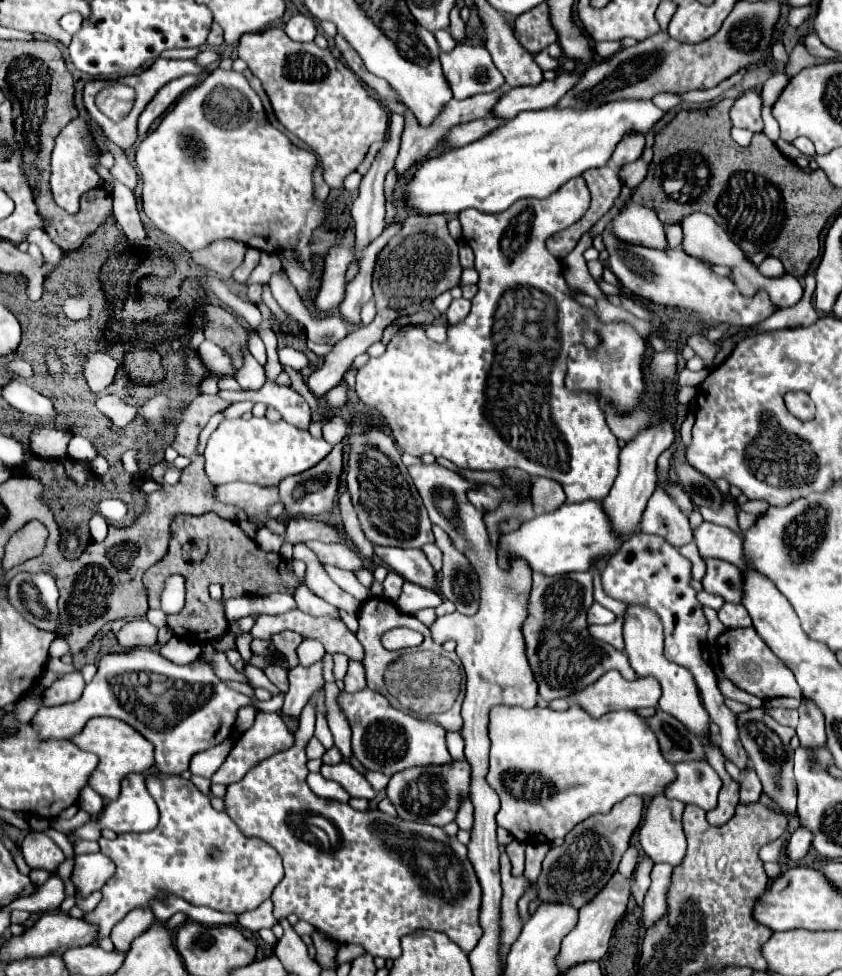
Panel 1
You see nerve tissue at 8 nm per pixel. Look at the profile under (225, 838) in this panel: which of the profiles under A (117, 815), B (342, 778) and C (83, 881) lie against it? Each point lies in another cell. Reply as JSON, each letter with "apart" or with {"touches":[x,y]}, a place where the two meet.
{"A":{"touches":[156,806]},"B":"apart","C":{"touches":[112,862]}}

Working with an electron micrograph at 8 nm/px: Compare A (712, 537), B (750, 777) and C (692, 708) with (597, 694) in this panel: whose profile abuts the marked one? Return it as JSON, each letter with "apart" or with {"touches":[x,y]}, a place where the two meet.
{"A":"apart","B":"apart","C":{"touches":[658,682]}}

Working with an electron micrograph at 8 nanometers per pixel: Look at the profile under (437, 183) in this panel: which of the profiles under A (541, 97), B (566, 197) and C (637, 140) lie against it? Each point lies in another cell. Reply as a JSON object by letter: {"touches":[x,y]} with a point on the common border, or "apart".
{"A":{"touches":[530,110]},"B":{"touches":[517,200]},"C":{"touches":[621,140]}}

